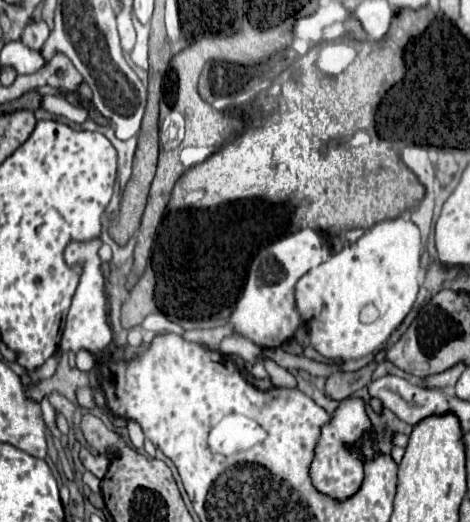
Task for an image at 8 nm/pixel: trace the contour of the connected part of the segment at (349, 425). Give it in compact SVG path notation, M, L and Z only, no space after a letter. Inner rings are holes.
M348 398L336 408L336 412L332 414L332 420L322 428L322 436L316 446L316 456L310 466L312 482L320 492L324 492L336 500L344 500L344 498L350 498L360 488L362 478L364 478L362 456L372 458L376 454L376 442L370 438L368 430L370 430L370 422L366 416L364 400ZM360 438L364 438L364 450L362 452L352 450L350 446Z

